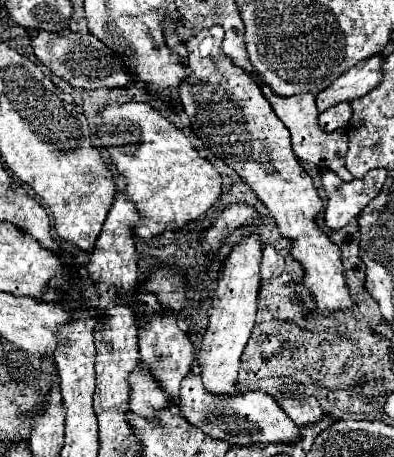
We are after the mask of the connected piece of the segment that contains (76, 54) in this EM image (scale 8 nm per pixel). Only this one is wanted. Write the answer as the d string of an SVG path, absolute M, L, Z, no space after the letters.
M68 29L60 33L34 31L32 49L38 63L68 81L72 87L124 87L132 81L132 75L124 69L122 59L118 59L118 55L112 55L112 51L108 51L108 47L104 47L104 43L90 33L80 35Z

